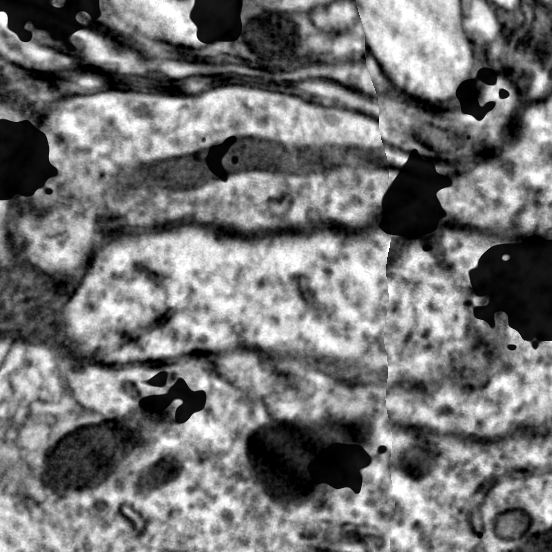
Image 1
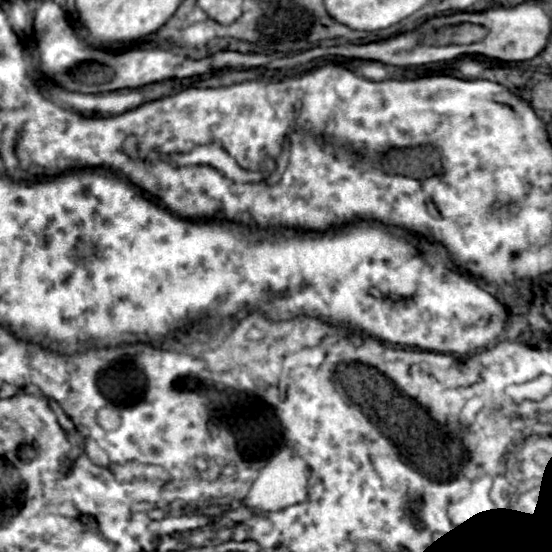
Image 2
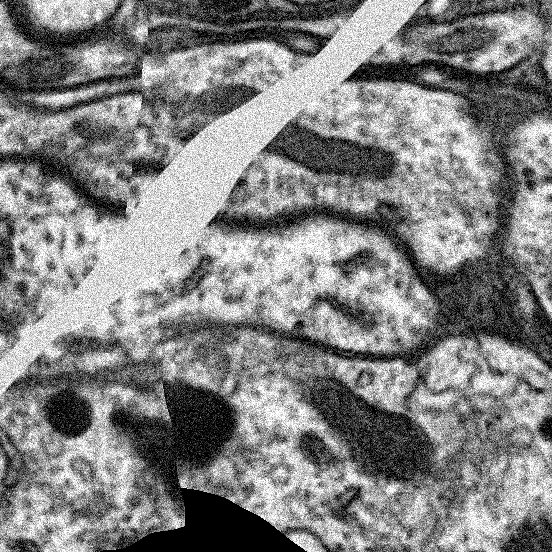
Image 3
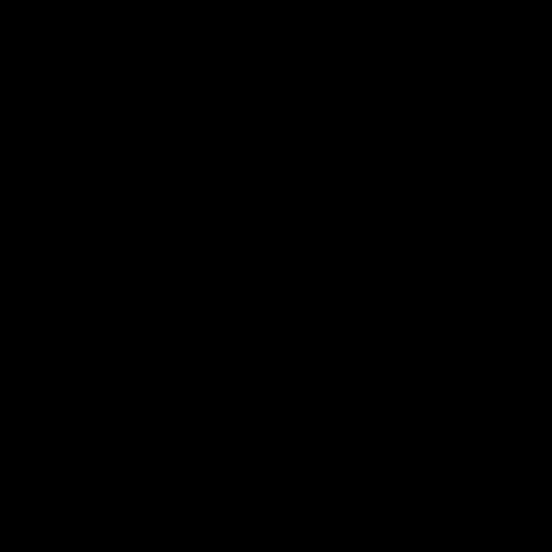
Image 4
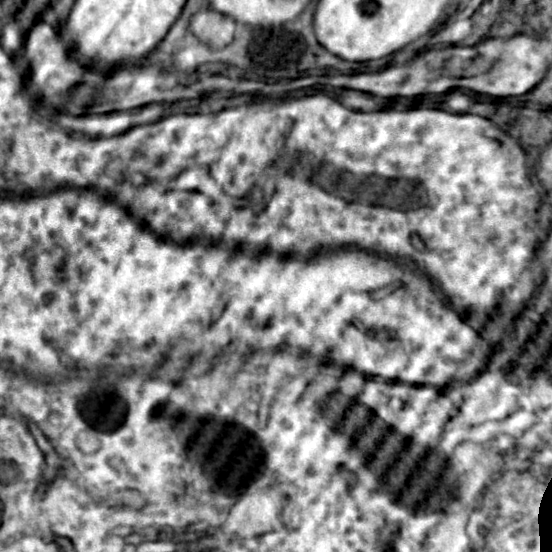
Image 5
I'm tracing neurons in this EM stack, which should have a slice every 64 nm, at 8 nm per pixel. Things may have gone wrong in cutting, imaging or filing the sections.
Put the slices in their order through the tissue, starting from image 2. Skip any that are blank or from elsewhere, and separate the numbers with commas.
2, 5, 3, 1

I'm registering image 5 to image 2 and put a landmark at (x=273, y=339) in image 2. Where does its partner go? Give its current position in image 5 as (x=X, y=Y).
(x=255, y=366)

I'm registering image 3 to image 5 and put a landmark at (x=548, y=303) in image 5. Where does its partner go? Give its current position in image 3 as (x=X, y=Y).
(x=513, y=272)

